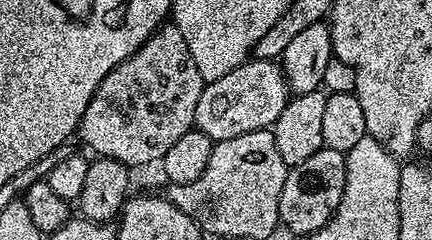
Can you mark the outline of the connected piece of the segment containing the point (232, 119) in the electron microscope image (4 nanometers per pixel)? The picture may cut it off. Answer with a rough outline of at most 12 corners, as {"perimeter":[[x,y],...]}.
{"perimeter":[[251,58],[203,87],[194,128],[215,142],[273,129],[291,95]]}

